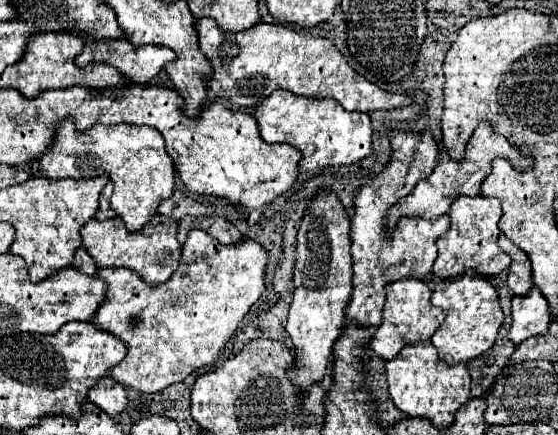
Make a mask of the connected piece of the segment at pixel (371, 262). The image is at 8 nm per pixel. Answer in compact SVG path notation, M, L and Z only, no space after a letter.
M391 133L393 155L387 171L379 173L373 183L361 187L355 195L355 217L351 223L351 255L353 255L353 293L345 309L349 323L359 327L379 327L383 321L385 285L403 277L425 279L437 259L435 241L449 229L449 217L437 221L427 219L399 219L393 235L385 235L385 213L401 197L409 195L419 179L429 177L437 165L437 143L431 133Z

